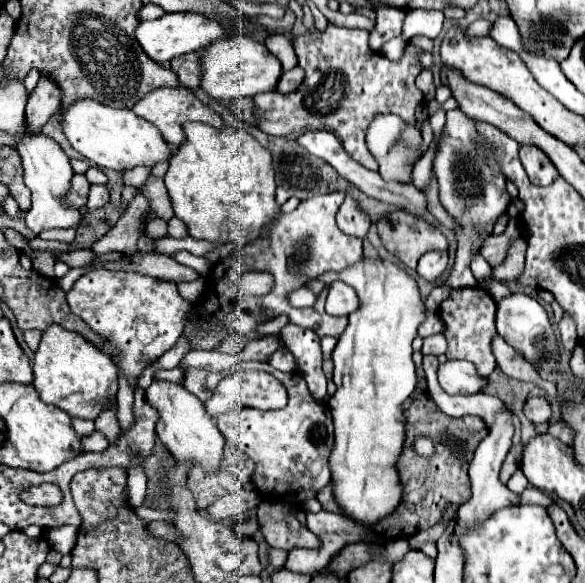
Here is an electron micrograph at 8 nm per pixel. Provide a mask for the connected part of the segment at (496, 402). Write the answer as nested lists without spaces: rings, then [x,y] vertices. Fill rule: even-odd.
[[[424,356],[424,372],[428,380],[428,394],[436,402],[436,406],[448,416],[460,418],[466,415],[480,416],[488,426],[494,422],[496,412],[504,410],[504,402],[490,394],[474,394],[474,396],[450,396],[446,394],[436,378],[438,360],[436,356]]]

